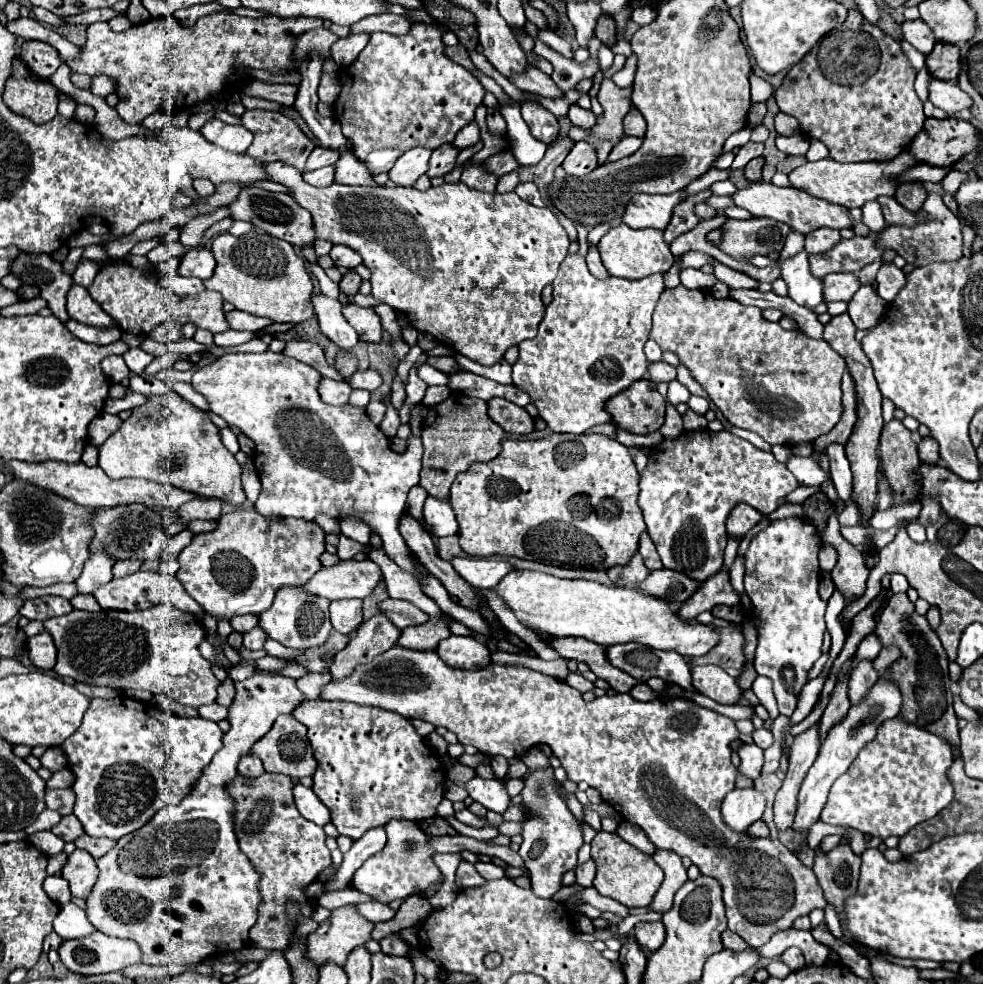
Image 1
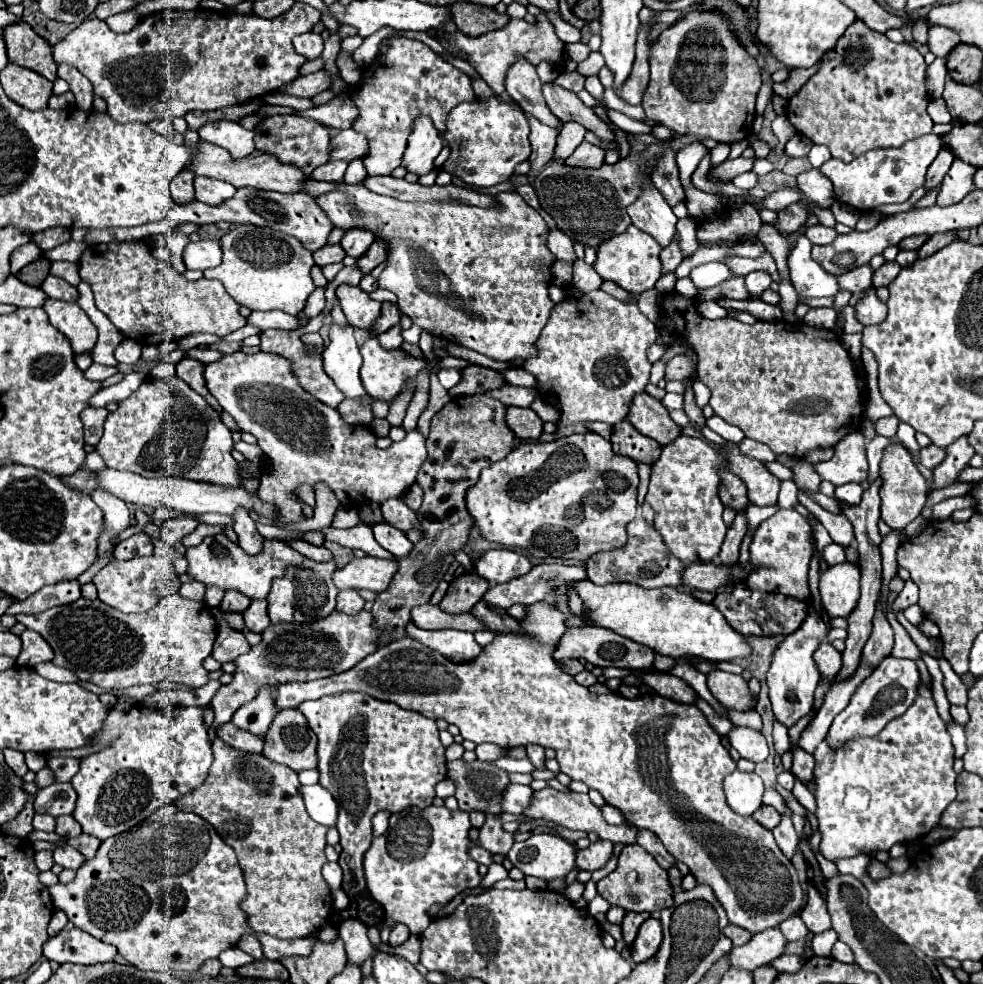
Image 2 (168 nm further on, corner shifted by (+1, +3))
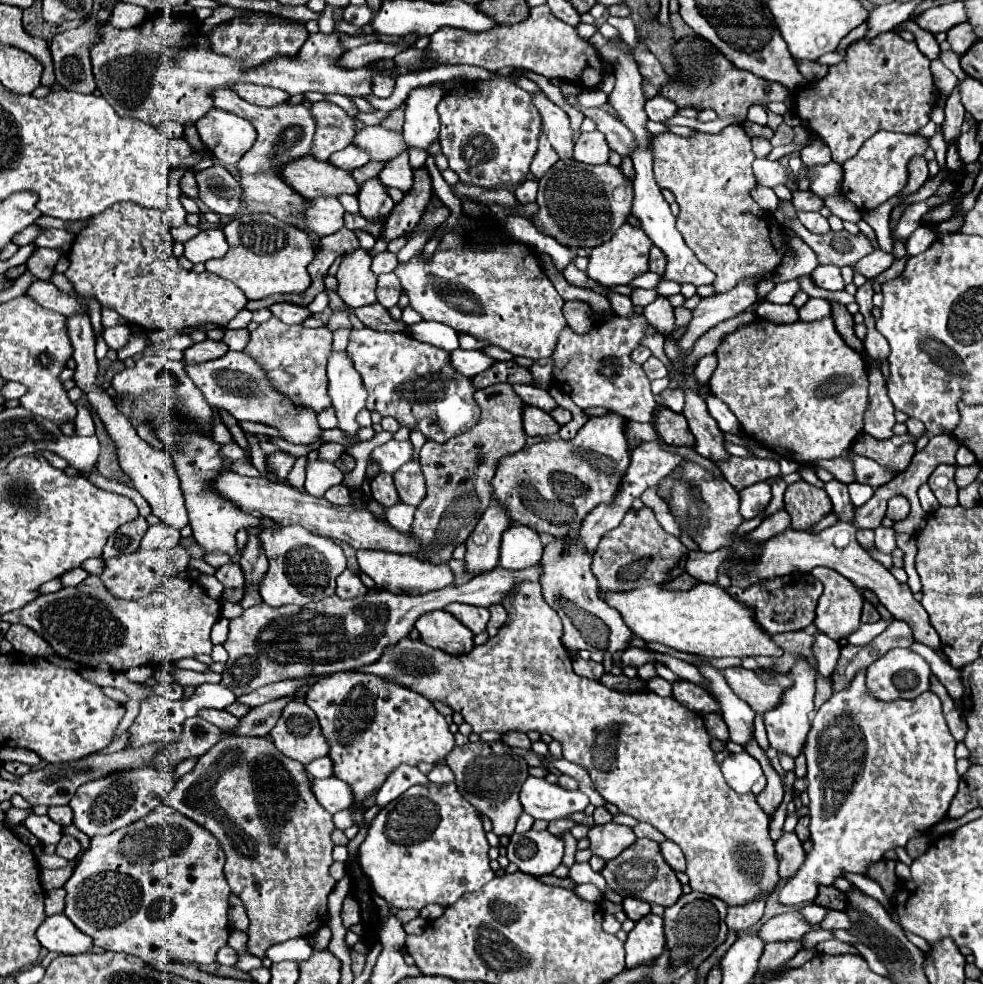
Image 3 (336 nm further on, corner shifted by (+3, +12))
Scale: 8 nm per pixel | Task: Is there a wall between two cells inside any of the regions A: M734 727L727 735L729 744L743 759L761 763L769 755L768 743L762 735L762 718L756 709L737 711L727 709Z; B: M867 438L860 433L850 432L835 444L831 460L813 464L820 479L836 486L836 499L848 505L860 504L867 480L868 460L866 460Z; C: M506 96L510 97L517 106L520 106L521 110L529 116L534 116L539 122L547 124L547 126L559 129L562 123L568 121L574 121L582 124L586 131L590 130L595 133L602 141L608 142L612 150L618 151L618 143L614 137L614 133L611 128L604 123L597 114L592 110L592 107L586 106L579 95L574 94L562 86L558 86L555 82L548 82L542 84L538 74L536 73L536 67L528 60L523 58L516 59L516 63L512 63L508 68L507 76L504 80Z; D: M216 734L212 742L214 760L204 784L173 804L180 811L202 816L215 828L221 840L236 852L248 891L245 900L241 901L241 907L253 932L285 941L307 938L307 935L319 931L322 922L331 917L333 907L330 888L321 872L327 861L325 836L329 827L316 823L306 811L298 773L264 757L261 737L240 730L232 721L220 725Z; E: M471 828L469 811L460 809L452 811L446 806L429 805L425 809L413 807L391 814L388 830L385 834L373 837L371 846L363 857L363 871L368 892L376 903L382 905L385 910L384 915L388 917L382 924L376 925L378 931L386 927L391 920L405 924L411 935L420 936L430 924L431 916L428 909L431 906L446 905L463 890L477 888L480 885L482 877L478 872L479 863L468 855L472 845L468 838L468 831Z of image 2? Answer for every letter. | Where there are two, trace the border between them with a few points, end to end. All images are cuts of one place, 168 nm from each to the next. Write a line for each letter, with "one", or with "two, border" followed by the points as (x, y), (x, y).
A: two, border (734, 726), (750, 727), (760, 732)
B: two, border (863, 485), (856, 482), (846, 482), (836, 487)
C: two, border (543, 84), (541, 93), (545, 104), (562, 122)
D: two, border (217, 736), (236, 749), (255, 754), (260, 753)
E: one

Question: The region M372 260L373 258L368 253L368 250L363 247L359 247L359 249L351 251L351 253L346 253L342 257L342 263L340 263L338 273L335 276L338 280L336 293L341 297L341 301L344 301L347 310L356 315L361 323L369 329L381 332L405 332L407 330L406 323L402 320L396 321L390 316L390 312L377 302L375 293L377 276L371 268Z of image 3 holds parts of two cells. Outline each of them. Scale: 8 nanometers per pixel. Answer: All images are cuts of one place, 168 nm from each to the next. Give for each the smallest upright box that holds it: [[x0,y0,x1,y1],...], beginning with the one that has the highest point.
[[335,247,377,309],[347,302,407,332]]

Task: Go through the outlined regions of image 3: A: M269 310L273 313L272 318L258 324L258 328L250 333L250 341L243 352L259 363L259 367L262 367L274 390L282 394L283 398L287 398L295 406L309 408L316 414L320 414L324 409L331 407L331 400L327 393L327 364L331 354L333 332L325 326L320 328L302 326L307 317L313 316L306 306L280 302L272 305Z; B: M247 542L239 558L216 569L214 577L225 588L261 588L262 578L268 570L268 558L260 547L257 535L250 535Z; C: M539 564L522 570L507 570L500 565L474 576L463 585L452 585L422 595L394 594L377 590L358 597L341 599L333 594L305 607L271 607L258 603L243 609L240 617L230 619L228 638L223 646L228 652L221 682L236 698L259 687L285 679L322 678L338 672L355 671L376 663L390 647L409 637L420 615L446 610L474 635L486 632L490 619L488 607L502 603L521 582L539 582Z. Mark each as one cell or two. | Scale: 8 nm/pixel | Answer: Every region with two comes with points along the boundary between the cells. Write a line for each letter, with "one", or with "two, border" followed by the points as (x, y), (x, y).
A: two, border (272, 316), (279, 318), (287, 324), (301, 324)
B: two, border (235, 559), (242, 569), (246, 586)
C: two, border (487, 608), (476, 604), (450, 602), (445, 609)

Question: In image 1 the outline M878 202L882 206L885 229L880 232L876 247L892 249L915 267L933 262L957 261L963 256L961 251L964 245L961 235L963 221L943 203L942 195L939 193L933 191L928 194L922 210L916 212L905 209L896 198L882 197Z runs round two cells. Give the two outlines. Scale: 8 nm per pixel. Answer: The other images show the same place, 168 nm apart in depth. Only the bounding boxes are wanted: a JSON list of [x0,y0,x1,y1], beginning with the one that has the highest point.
[[876,191,964,267],[878,197,934,228]]

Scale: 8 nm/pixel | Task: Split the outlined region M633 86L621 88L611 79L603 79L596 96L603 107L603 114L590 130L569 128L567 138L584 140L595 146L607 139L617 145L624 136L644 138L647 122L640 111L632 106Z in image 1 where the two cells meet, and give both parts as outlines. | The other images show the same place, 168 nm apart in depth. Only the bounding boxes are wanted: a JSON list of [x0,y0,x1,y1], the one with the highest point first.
[[567,79,633,146],[623,106,647,138]]

